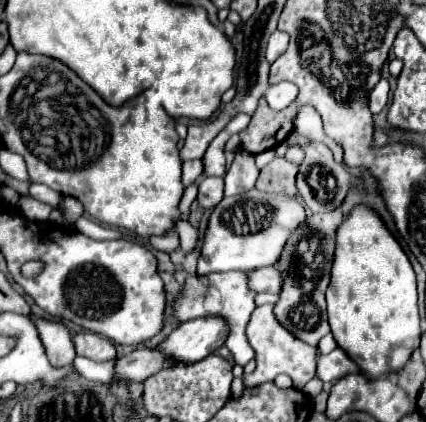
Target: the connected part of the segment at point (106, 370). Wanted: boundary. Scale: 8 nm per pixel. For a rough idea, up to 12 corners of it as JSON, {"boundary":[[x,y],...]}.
{"boundary":[[75,357],[81,377],[99,383],[113,381],[113,361],[99,363]]}

